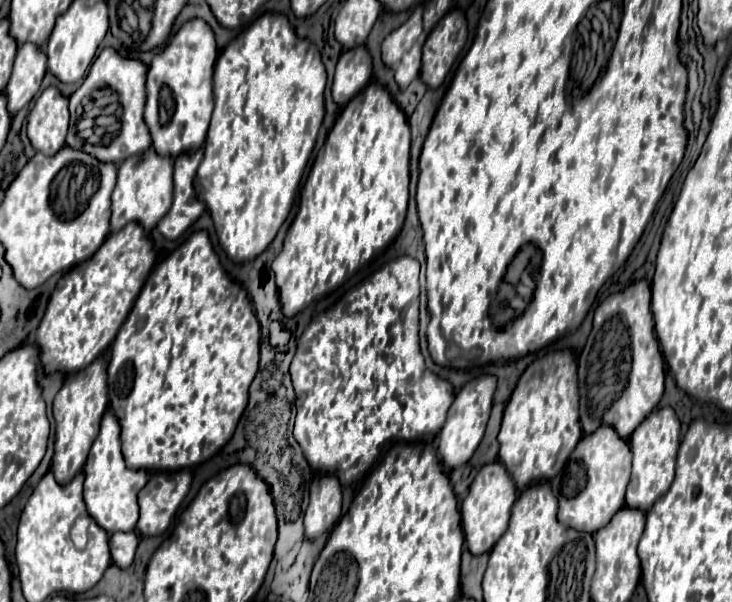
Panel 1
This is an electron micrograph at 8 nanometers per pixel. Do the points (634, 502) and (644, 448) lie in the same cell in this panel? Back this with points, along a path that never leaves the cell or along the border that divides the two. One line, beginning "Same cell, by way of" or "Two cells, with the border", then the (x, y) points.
Same cell, by way of (640, 496), (640, 471)

